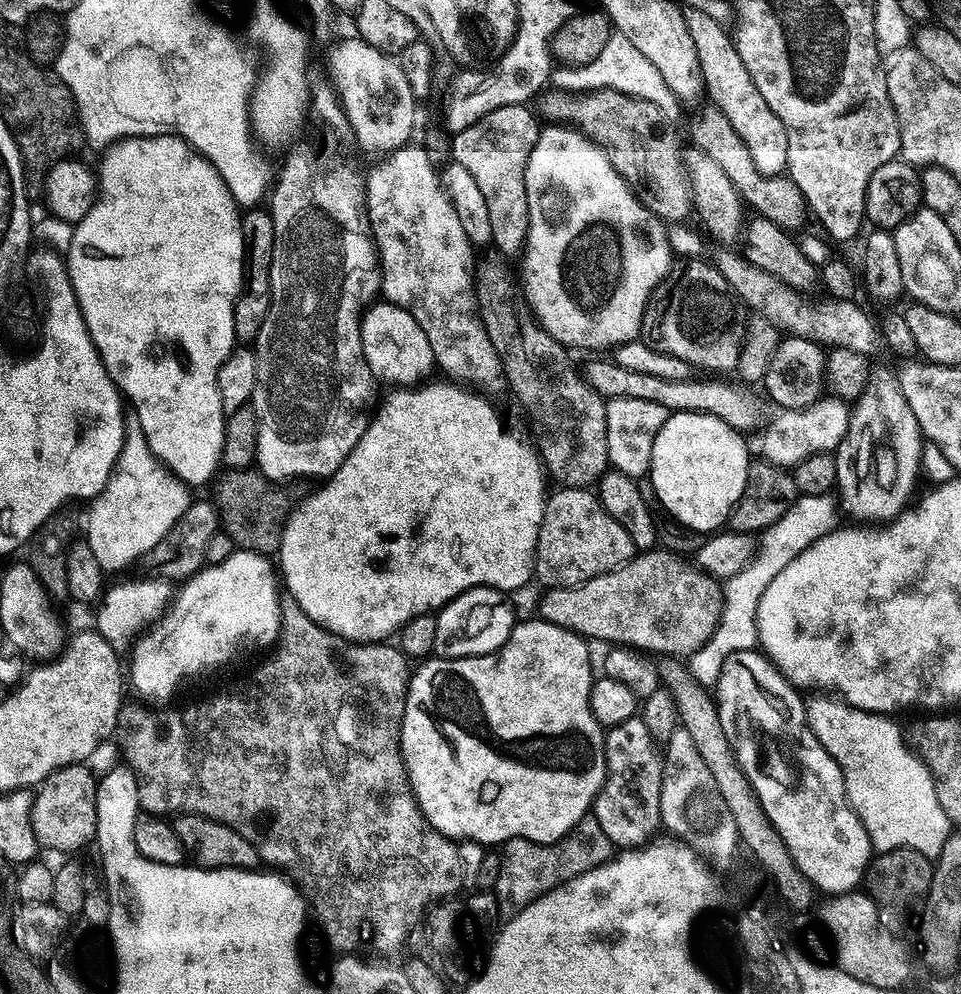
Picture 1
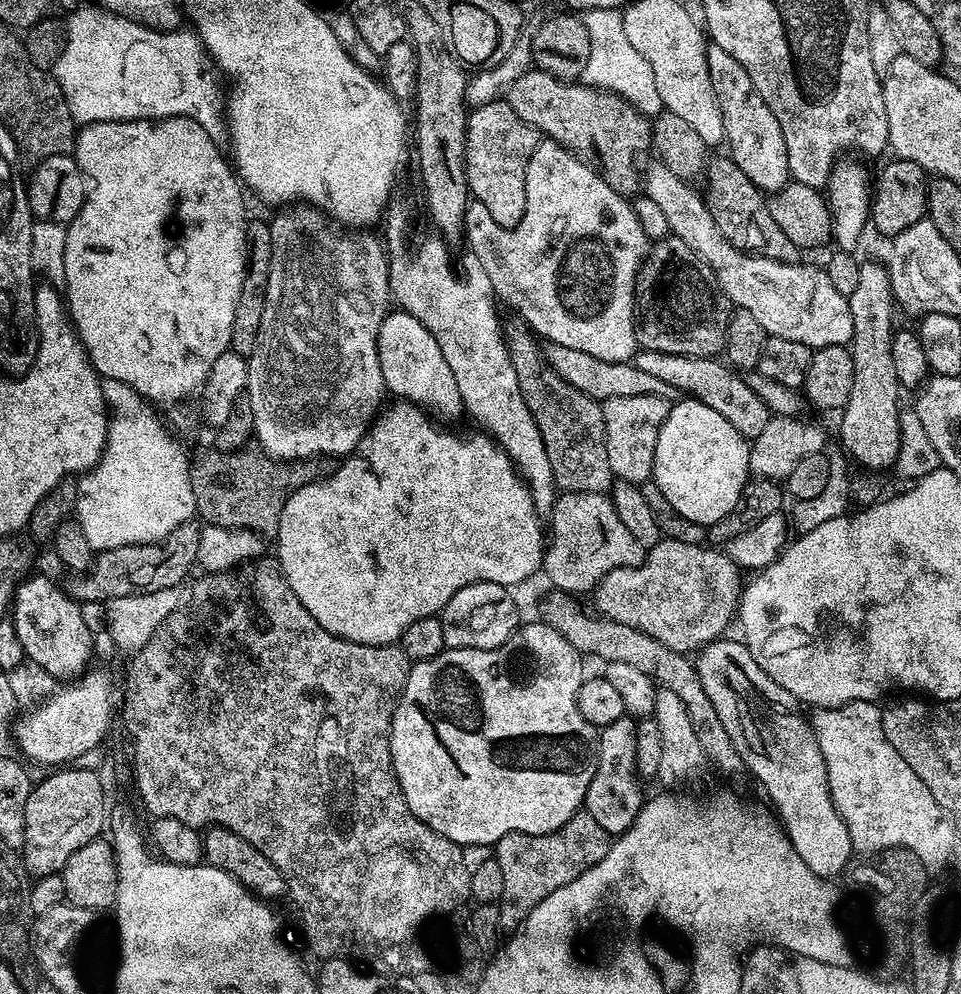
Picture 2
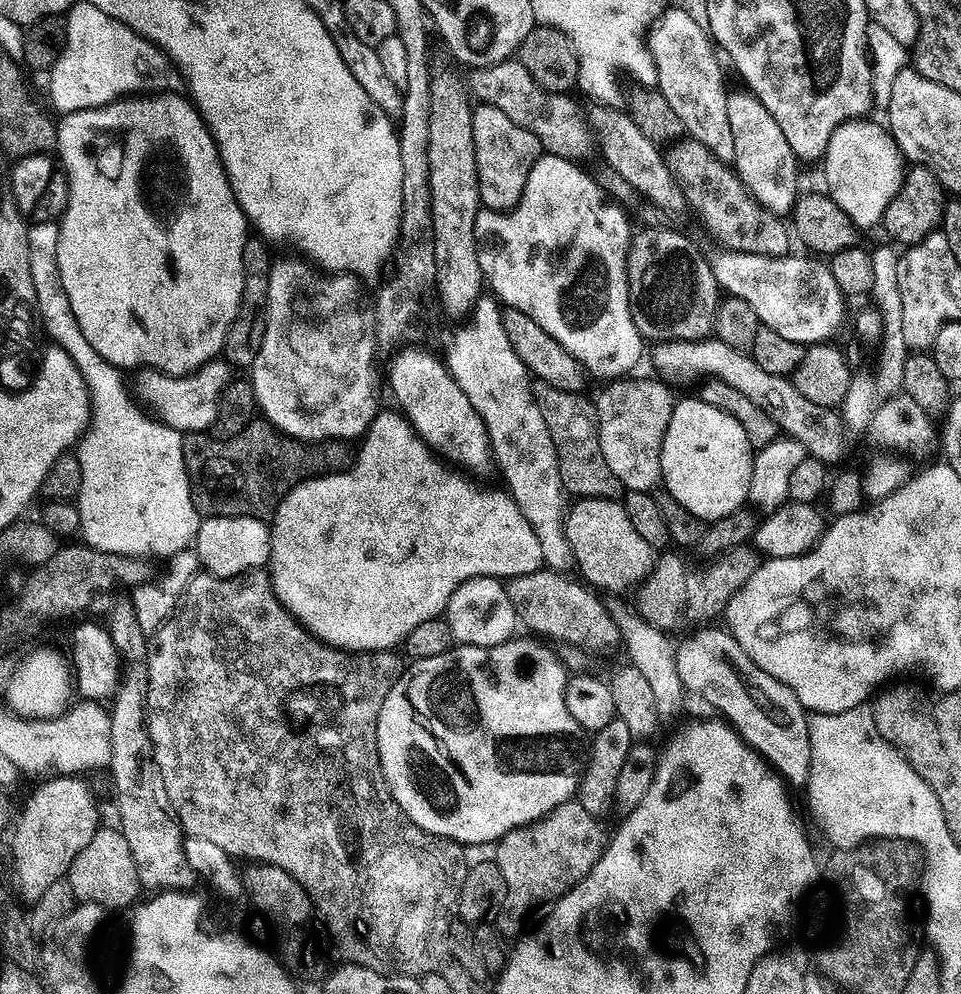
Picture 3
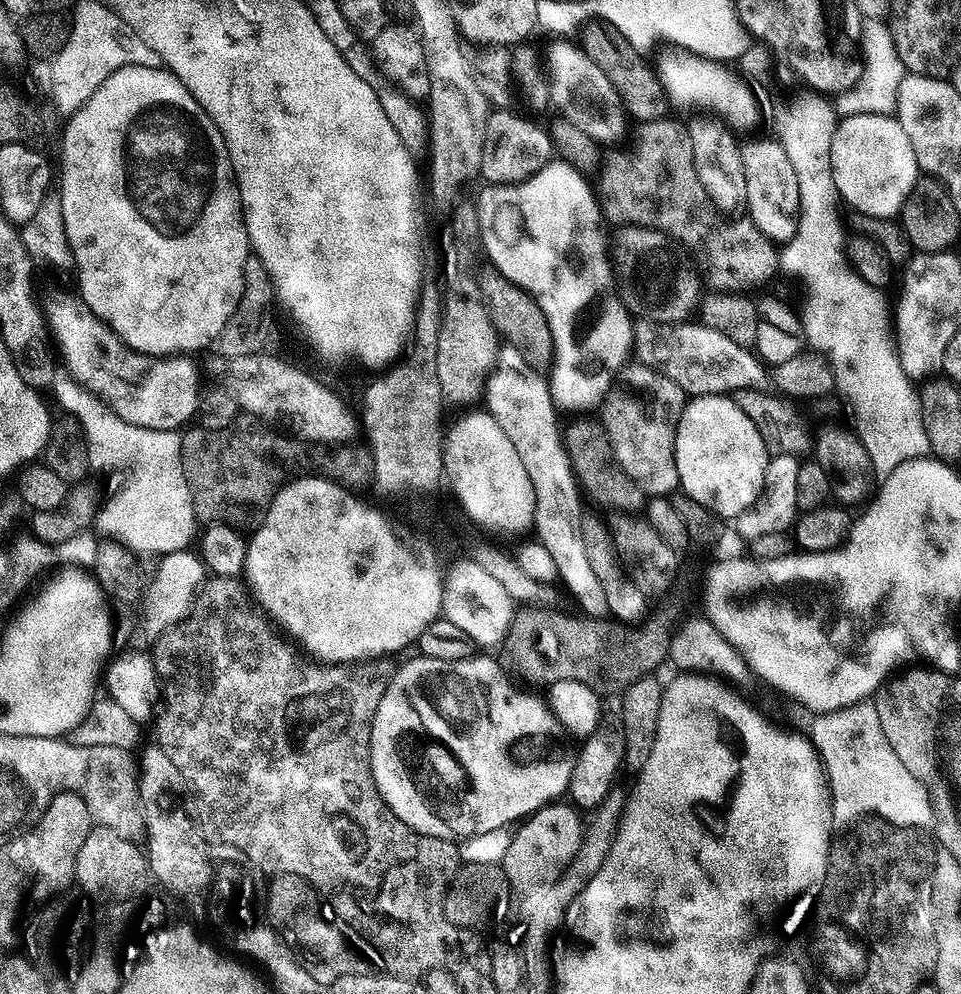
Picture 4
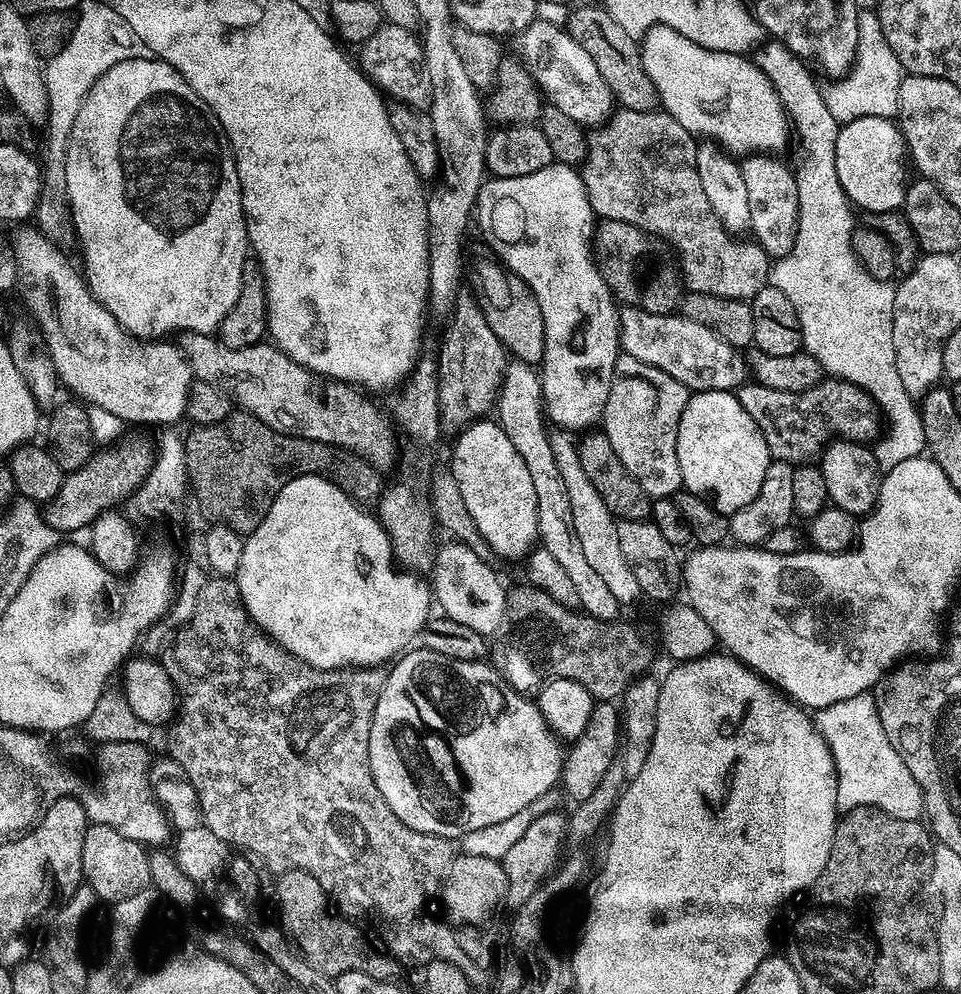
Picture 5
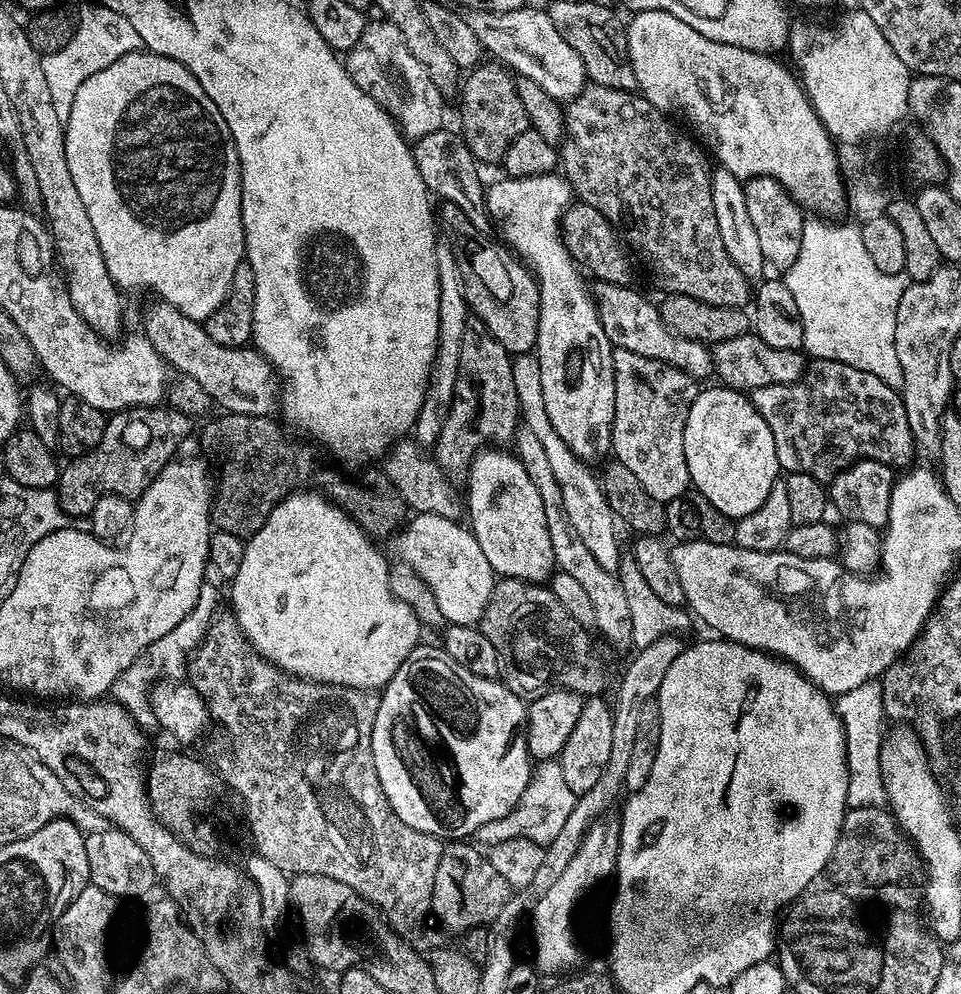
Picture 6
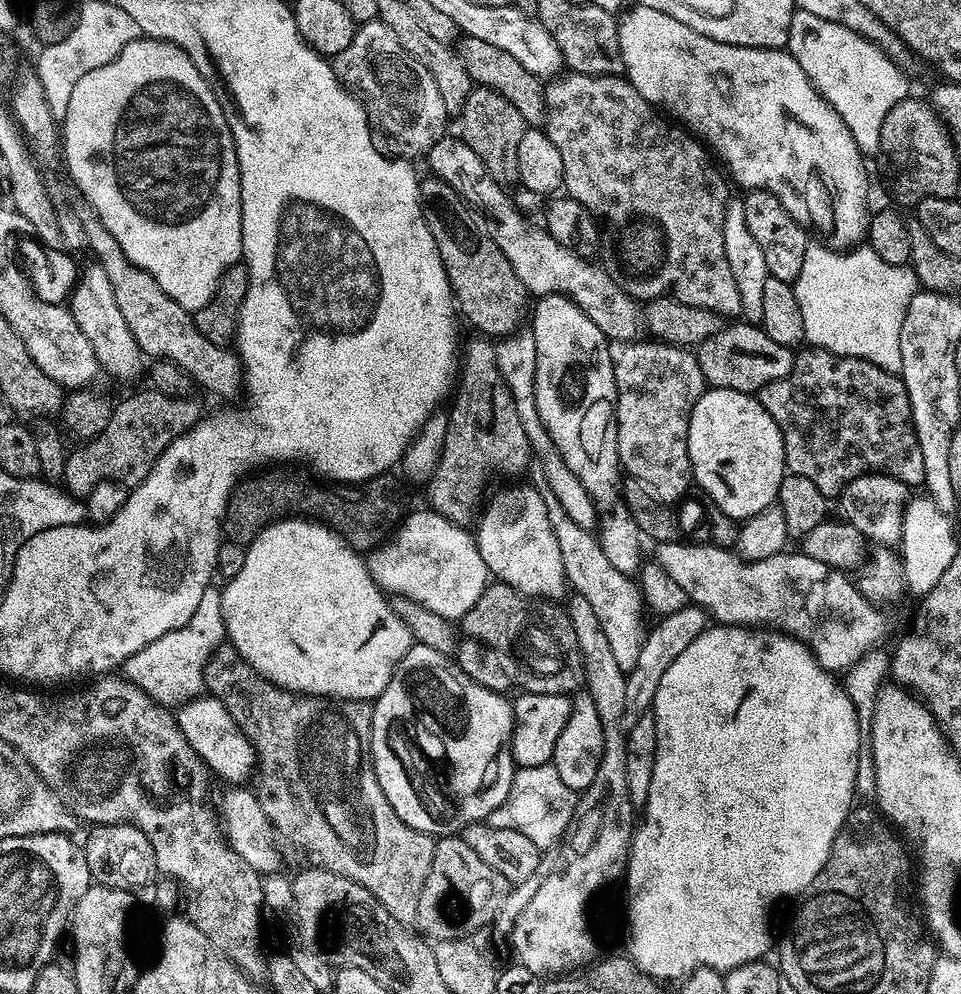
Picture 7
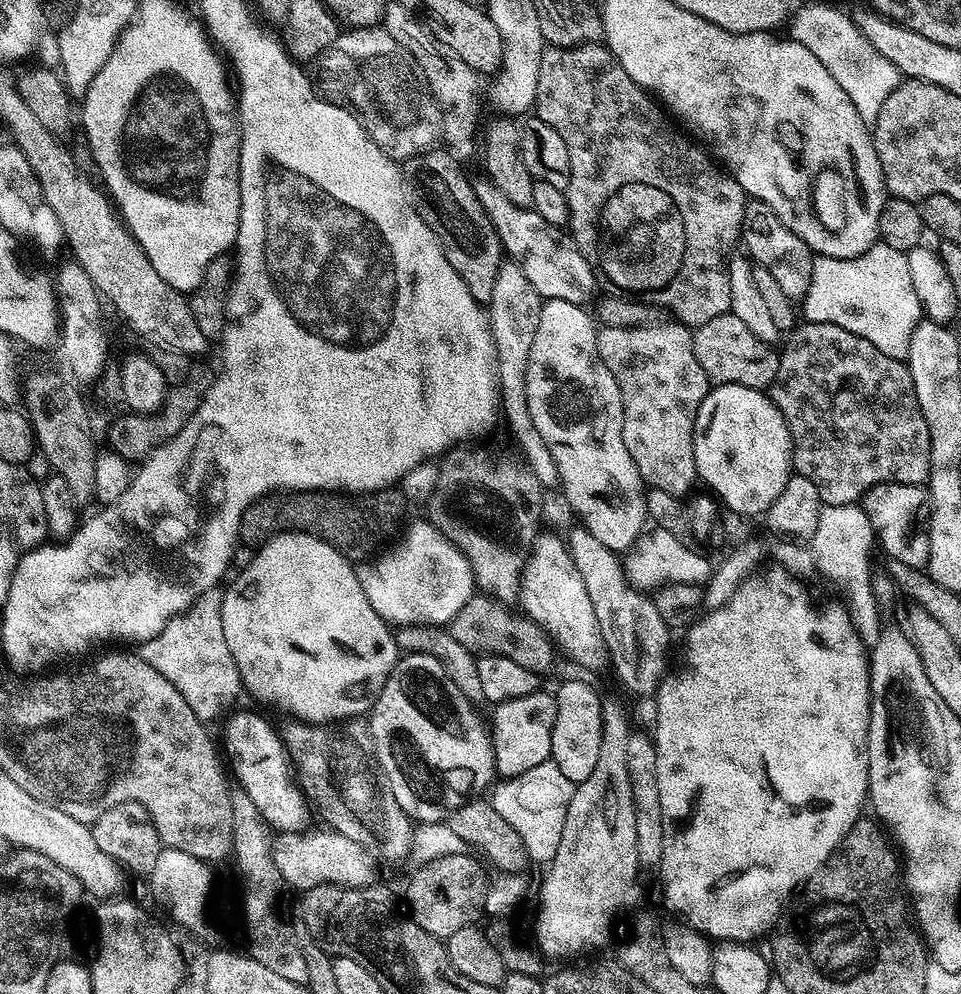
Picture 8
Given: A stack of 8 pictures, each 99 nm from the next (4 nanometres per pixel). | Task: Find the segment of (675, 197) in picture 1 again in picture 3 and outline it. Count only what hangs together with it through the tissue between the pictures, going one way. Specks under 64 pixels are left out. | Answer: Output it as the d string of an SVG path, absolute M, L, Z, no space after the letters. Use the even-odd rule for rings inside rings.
M518 58L491 64L489 68L475 69L471 75L467 87L479 103L498 106L506 118L518 122L522 130L530 130L547 155L561 156L563 160L573 162L583 161L584 151L588 148L588 128L584 125L584 116L579 106L571 100L571 95L547 92L541 88Z

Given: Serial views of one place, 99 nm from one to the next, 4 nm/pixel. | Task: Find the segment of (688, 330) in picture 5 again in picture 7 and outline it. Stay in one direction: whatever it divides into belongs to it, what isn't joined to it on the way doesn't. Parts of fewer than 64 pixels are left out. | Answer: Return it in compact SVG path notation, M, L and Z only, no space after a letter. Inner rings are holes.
M495 179L484 182L482 188L472 192L469 203L478 213L486 232L495 245L506 255L514 267L514 274L522 282L525 291L533 297L567 296L600 330L609 341L632 340L637 337L640 326L640 310L632 296L626 294L607 269L594 265L593 261L572 252L554 240L543 225L530 222L508 196L509 192Z

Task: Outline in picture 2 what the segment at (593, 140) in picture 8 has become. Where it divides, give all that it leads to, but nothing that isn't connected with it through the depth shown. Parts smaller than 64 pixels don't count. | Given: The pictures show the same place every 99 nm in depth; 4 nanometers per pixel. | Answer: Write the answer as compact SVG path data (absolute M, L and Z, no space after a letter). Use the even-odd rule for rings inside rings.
M727 155L720 156L707 165L707 175L712 175L712 198L710 207L714 222L718 222L718 230L738 250L751 252L753 256L770 258L786 264L795 264L801 259L802 250L786 238L786 233L780 229L778 222L770 218L767 199L760 189L738 170L738 166Z

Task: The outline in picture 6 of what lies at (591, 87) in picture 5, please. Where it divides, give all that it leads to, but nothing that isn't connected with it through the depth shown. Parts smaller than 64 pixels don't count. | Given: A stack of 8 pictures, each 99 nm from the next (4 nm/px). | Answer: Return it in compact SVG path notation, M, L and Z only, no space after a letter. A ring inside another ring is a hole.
M525 6L501 13L470 10L465 17L491 57L515 71L519 77L537 82L554 100L570 101L586 87L588 79L582 58L558 33L545 9Z

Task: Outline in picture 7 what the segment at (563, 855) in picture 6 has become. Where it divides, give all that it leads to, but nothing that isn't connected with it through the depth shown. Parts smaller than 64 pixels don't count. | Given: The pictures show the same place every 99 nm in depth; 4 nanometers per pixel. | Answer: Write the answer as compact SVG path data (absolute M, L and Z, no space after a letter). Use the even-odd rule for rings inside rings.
M689 606L669 616L661 616L655 622L656 626L651 627L645 635L642 651L638 654L638 666L627 673L626 710L627 717L632 720L651 709L662 674L666 674L670 662L674 662L674 658L678 658L678 654L682 654L682 650L686 650L686 646L690 646L690 642L694 642L694 638L709 627L710 617L703 608Z

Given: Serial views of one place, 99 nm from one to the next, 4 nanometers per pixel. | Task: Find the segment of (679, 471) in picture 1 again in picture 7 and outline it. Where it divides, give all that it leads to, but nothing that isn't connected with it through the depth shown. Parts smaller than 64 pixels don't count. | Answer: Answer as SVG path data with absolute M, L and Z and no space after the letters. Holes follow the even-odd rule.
M713 387L704 391L690 414L688 449L692 474L698 488L700 484L701 490L705 492L703 495L714 501L722 510L726 510L730 518L743 522L777 503L786 475L784 443L774 418L766 414L766 410L753 393Z

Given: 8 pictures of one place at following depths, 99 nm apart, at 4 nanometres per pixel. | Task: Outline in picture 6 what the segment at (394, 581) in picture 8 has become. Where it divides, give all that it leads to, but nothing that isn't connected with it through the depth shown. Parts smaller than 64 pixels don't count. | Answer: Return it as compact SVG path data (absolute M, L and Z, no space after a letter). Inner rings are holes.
M417 512L412 518L413 520L409 519L403 525L399 535L395 537L396 552L400 555L397 557L403 563L409 564L418 574L418 578L422 578L422 582L426 582L426 586L430 588L430 594L434 594L434 599L438 602L448 624L475 625L483 617L492 597L492 587L496 585L498 579L490 562L486 562L486 554L482 554L482 546L478 546L473 532L465 525L463 528L463 523L432 513Z

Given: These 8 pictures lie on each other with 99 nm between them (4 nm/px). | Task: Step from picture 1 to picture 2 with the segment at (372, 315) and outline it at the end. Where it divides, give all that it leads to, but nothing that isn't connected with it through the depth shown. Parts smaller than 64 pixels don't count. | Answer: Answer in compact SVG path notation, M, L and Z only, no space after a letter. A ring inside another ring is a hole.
M403 310L389 311L378 330L376 349L384 387L391 395L392 392L396 395L393 397L416 404L437 417L456 416L465 411L458 394L458 382L454 382L454 374L451 373L446 358L442 358L442 350L438 347L438 342L434 342L434 334L430 334L430 330L426 330L426 326L418 322L418 318Z

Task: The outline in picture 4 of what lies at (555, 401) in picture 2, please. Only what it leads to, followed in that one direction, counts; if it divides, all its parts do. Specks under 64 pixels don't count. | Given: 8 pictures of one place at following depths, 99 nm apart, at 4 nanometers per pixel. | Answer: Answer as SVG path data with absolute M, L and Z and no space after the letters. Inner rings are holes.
M588 414L577 416L580 416L577 420L572 420L569 424L563 425L562 435L564 437L564 449L581 493L587 499L589 496L594 503L601 504L604 508L612 508L608 510L613 513L639 513L646 500L644 491L616 467L616 461L612 458L612 447L608 444L608 436L604 433L603 423L599 419L591 420L588 417L591 415Z

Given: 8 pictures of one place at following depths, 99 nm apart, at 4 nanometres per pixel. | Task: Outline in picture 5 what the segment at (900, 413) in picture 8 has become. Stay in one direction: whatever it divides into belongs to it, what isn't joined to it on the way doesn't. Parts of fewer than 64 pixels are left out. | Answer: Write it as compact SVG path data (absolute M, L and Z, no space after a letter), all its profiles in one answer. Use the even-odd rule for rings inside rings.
M822 378L810 386L810 390L801 392L774 390L770 386L745 382L735 389L735 394L738 402L742 402L742 410L746 410L758 430L762 430L769 457L793 466L819 461L825 448L835 440L868 444L882 432L880 405L867 389L850 380Z

